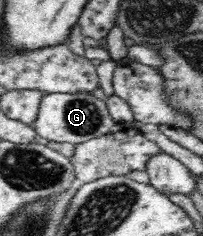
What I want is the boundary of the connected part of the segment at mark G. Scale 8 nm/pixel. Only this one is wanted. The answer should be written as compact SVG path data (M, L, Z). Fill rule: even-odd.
M92 91L44 93L32 126L37 131L39 140L73 144L100 137L117 127L110 115L106 99L98 99L92 94Z

